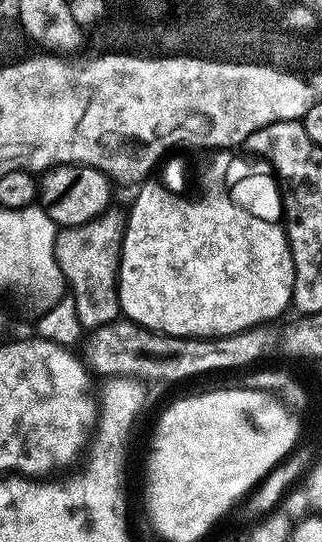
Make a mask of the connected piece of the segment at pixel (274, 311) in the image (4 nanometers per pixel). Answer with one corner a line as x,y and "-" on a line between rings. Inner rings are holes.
209,171
209,175
205,175
205,195
201,195
201,199
197,199
197,203
188,203
185,199
173,199
172,193
167,193
160,182
145,181
140,184
139,190
141,192
137,195
137,201
133,205
133,209
129,211
129,222
126,228
126,235
124,245
121,247
121,274
119,276
118,291
121,297
120,314
137,322
143,324
145,327
150,327
152,331
161,331
165,335
179,335
186,339
216,339
219,335
234,335
240,331
250,331
252,327
259,327
262,325
272,324
272,319
277,319
285,310
290,310
293,302
293,286
295,285
295,261
293,254
289,248
289,239
285,236
285,228
280,222
272,223
271,221
261,221
257,217
253,217
251,213
247,213
246,209
237,211
237,207
233,207
233,203
229,203
229,199
225,199
225,191
221,191
221,171

